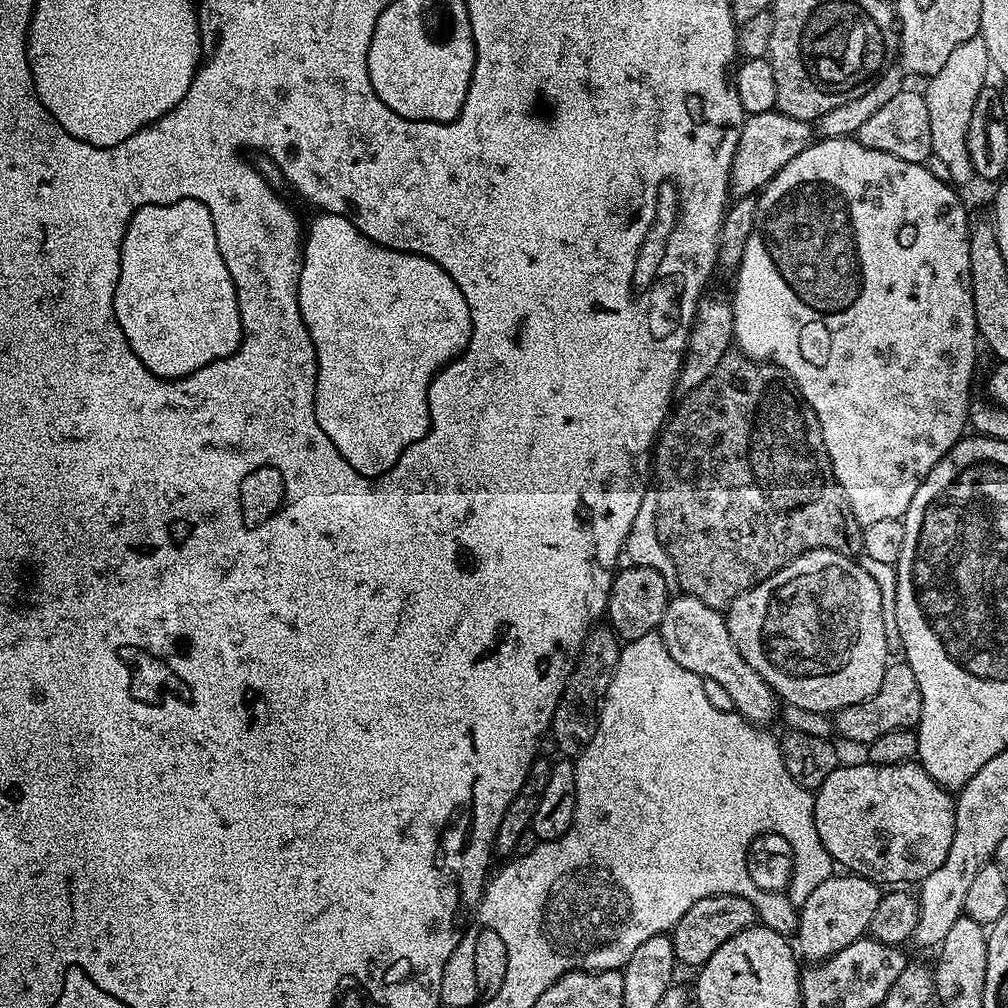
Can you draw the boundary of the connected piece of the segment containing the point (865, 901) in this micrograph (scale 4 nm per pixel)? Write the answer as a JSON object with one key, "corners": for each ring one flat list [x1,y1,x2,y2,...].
{"corners":[[833,874,828,881,815,887,806,902,798,908,800,921,796,927,794,944,799,955,803,959,805,956,805,961,819,962,829,960,838,954,838,950,846,950,850,942,861,939,868,932,881,895,881,885,865,876,851,874]]}

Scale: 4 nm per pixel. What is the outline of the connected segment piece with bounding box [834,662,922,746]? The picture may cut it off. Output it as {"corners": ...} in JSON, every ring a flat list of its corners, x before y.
{"corners":[[906,662,899,663,889,663,884,671,882,686,878,686,878,694,862,702,854,702,854,706,846,706,835,713,834,732,837,737,840,735,852,744,866,746,874,742,874,738,890,734,890,730,919,725,922,714,922,690,918,690,918,678,914,678,914,670,910,670]]}

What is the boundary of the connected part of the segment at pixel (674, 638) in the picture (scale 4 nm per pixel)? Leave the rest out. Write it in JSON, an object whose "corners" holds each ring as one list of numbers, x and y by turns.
{"corners":[[687,594,673,595,662,614,658,634,662,638,670,658,674,658,674,662,678,662,678,666,686,666,686,670,698,674,703,681,713,680,721,684,730,693,735,711,739,712,744,719,751,720,757,726,764,726,767,725,766,722,772,715,774,717,777,715,778,697,776,693,764,681,762,674,758,674,758,670,754,670,754,666,750,666,750,662,746,662,746,658,742,658,742,654,738,654,738,646,734,646,734,638,730,638,728,621,723,611,706,606,706,602]]}

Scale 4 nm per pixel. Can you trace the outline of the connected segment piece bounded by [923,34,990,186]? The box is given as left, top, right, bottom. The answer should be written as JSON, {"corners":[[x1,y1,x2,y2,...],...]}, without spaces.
{"corners":[[975,36,962,42,946,58,942,70,934,74,928,81,928,88,923,89,926,110,930,110,930,138,932,139,932,155,942,158,950,170,950,181,953,185,968,184,974,180,970,154,966,150,966,130,970,126,970,114,974,114,974,102,978,102,978,94,986,87,984,80,990,73,990,61,986,42]]}

